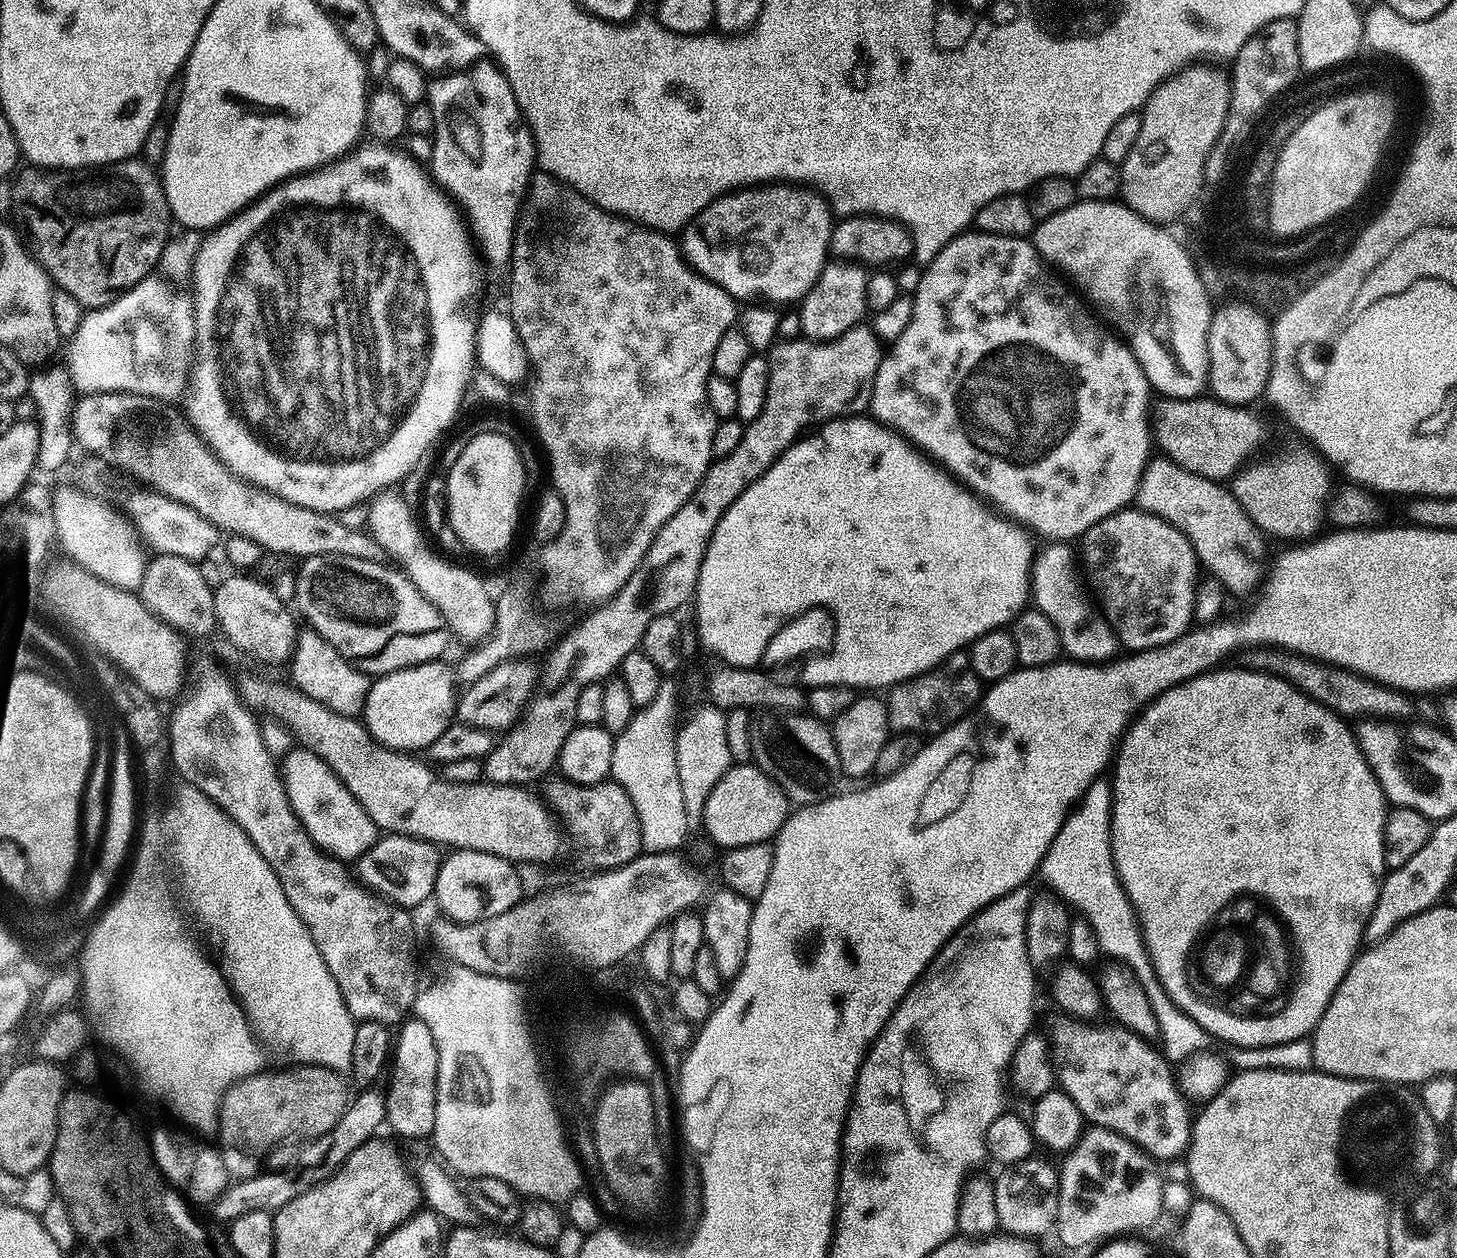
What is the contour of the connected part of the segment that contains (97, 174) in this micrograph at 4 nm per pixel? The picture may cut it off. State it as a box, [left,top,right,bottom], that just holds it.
[11,159,173,309]

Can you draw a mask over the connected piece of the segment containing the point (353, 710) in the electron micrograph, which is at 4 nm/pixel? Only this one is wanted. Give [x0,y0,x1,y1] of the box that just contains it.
[290,631,372,717]

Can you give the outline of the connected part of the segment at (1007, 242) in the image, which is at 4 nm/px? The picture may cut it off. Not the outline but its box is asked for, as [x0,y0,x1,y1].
[870,230,1154,541]

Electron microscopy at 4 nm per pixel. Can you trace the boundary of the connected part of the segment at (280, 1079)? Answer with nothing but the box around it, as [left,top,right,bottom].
[218,1064,350,1180]

